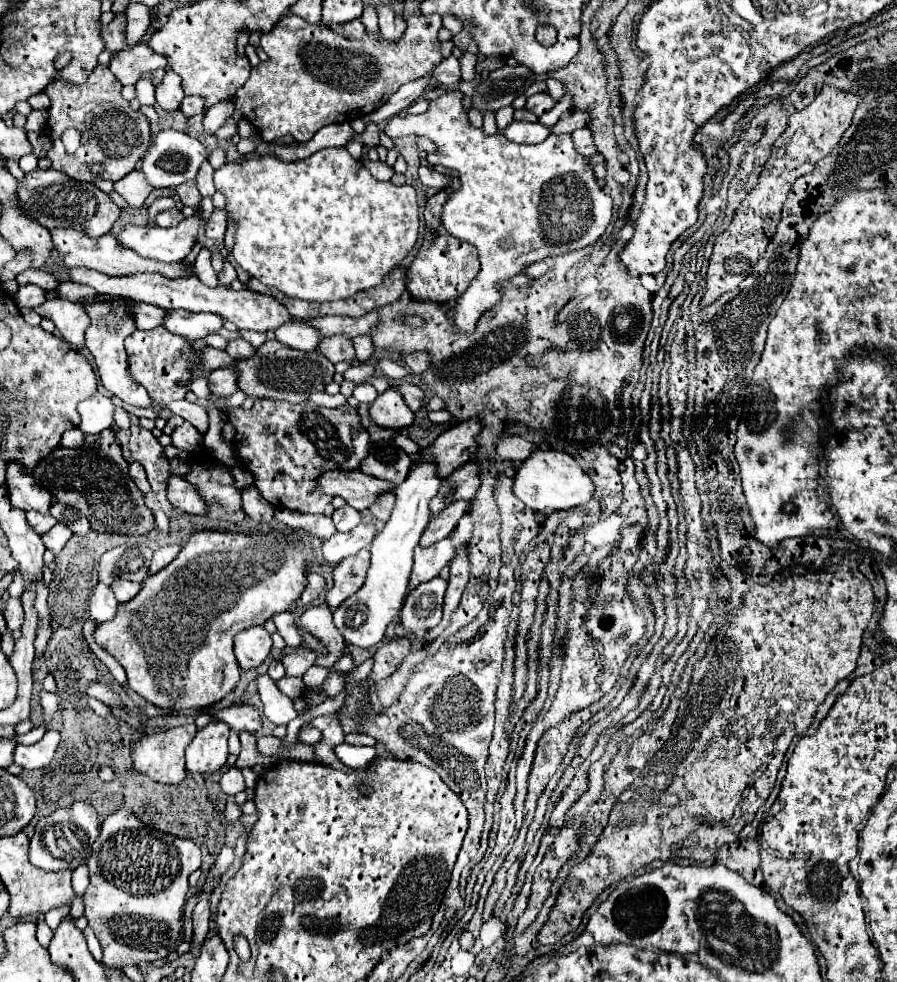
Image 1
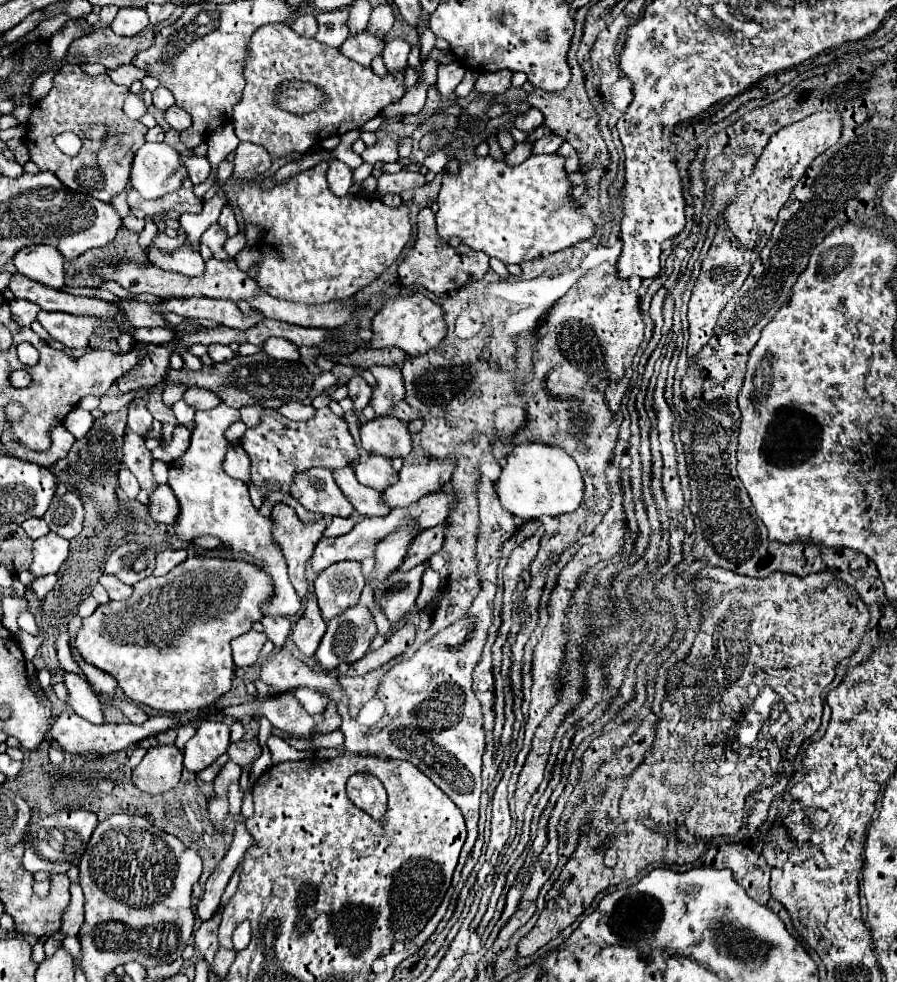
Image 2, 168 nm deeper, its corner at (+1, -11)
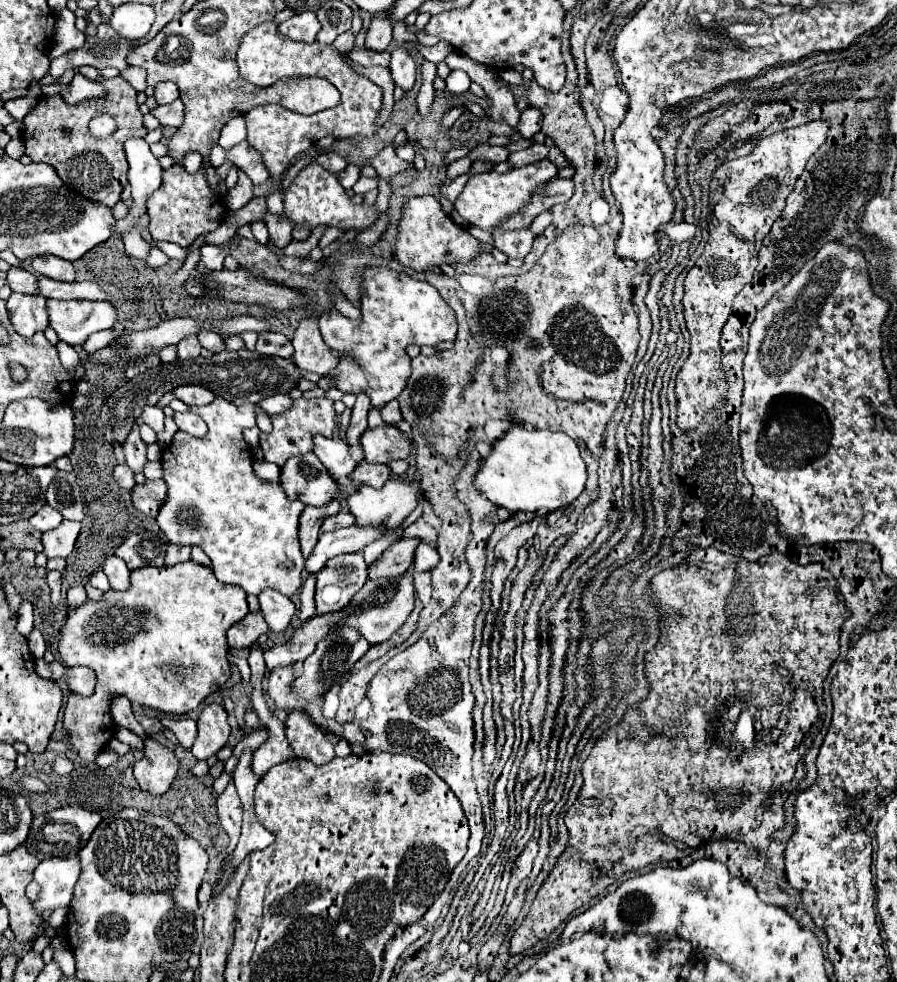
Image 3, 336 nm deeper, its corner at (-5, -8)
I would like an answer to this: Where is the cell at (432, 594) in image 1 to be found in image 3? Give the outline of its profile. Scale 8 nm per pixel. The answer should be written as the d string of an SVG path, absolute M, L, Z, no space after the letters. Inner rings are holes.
M419 541L417 549L415 549L415 561L413 561L413 569L415 571L429 571L439 563L439 555L435 551L433 545L429 545L427 541Z

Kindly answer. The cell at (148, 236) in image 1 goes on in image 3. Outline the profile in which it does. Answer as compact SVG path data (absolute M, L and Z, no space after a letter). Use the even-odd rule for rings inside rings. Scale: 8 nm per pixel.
M203 245L201 247L201 261L213 269L213 271L221 271L223 269L223 261L229 255L229 247L227 245Z

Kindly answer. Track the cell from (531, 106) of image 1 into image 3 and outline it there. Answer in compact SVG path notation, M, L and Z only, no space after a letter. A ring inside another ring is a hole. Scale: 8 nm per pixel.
M527 107L521 113L521 119L517 123L519 135L525 139L531 139L535 133L539 133L539 129L541 129L541 111L535 107Z

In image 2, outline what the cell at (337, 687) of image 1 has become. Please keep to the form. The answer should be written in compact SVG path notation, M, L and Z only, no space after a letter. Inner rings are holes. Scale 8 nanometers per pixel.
M329 702L329 706L325 708L325 712L321 714L319 724L315 726L315 732L317 734L329 734L329 732L339 730L339 726L341 726L341 716L337 712L337 704Z

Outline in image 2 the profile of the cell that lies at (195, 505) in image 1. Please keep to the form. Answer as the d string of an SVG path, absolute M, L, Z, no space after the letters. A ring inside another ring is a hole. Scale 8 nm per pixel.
M161 484L151 492L149 512L161 524L173 524L173 520L177 520L179 508L169 484Z

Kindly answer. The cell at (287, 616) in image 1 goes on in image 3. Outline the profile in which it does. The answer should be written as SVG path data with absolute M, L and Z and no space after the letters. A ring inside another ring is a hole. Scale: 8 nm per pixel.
M265 589L265 593L259 593L259 607L265 615L269 629L273 631L285 631L295 613L291 599L283 597L279 591L273 589Z

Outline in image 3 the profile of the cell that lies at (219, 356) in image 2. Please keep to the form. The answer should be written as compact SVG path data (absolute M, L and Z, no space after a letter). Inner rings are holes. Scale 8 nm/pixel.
M199 331L197 337L199 337L199 343L201 343L203 349L209 349L213 353L221 353L225 349L223 339L217 333L213 333L213 331Z

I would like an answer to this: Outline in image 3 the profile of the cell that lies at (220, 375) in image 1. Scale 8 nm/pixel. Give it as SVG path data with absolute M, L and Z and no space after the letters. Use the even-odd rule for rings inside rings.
M179 385L171 393L185 405L207 405L215 399L215 395L209 389L203 389L201 385Z

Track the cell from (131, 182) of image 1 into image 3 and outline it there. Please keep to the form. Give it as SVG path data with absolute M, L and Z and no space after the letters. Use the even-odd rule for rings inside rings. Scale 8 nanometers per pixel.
M173 165L165 169L161 187L147 199L147 215L153 239L189 247L199 235L213 231L223 223L223 219L227 217L227 205L223 205L223 197L215 195L211 185L207 183L203 165L197 173L187 173L183 165Z

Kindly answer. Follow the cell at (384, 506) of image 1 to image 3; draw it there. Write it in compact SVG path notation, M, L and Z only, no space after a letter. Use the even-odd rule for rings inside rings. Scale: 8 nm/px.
M315 437L315 449L313 453L319 457L319 461L327 467L331 475L337 477L337 483L345 487L347 493L357 491L361 485L353 483L349 479L349 473L355 469L355 461L349 457L349 447L343 439L329 439L329 437Z

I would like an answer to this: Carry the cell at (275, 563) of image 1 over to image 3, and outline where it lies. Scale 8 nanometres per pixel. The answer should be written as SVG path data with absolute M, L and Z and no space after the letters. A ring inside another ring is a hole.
M185 561L179 563L175 567L143 567L143 569L133 569L131 571L131 587L127 591L115 591L109 589L107 593L103 593L101 601L85 601L83 605L69 609L65 613L65 623L61 625L59 631L59 657L63 661L65 667L77 667L77 665L85 665L91 667L97 673L97 685L95 685L95 693L91 697L81 697L77 693L71 693L67 699L67 707L65 707L65 715L63 715L63 729L67 739L71 741L73 749L79 749L79 757L85 761L95 761L97 755L105 749L105 745L113 739L115 735L115 721L111 717L111 699L117 695L123 695L127 699L131 699L131 703L137 703L141 707L147 709L155 709L161 713L169 713L169 715L185 715L193 709L197 709L197 705L211 693L215 693L219 689L219 685L223 685L229 679L229 661L227 661L227 629L231 625L235 625L235 621L241 621L247 615L247 601L245 601L245 593L243 589L239 589L239 585L223 585L221 581L217 581L217 577L211 573L211 567L193 563L193 561Z

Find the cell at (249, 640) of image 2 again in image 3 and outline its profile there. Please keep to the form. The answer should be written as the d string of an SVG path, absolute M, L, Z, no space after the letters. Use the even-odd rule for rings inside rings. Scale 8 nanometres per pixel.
M247 613L243 621L237 621L231 629L227 629L227 641L231 647L249 647L259 639L261 633L267 633L269 627L263 621L261 613Z

